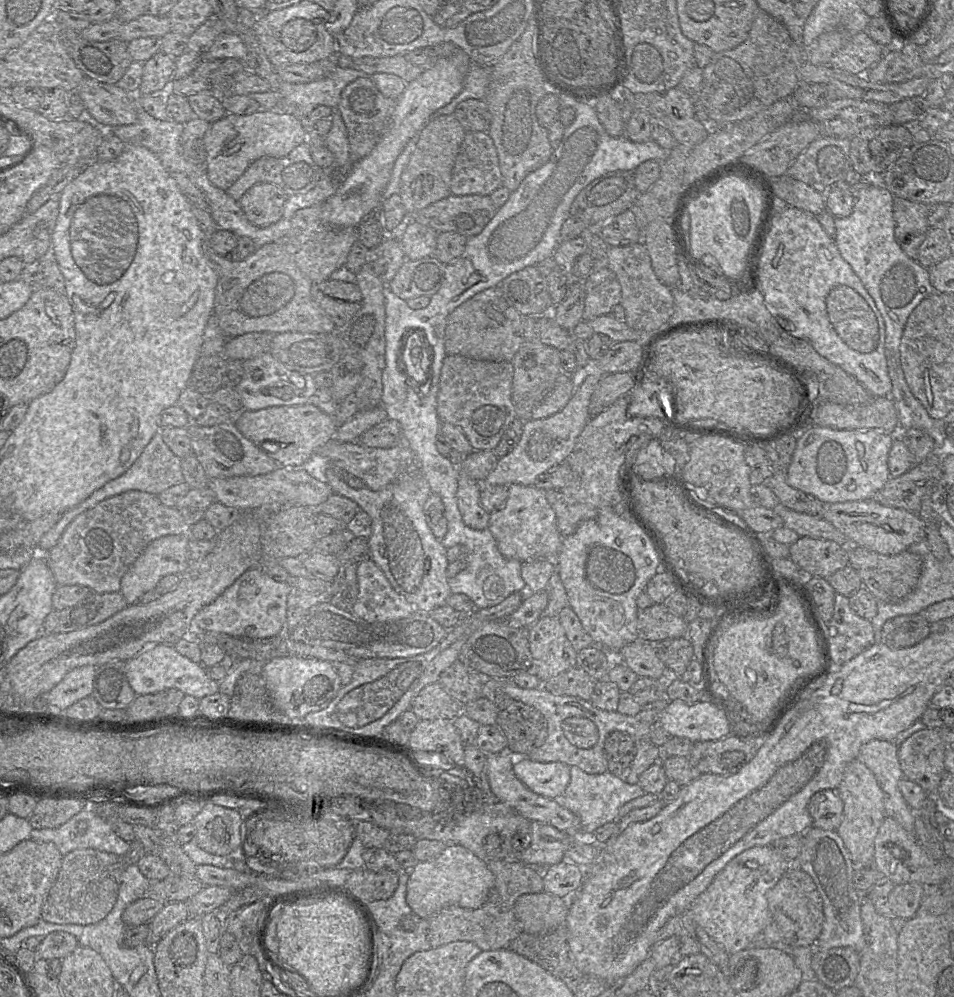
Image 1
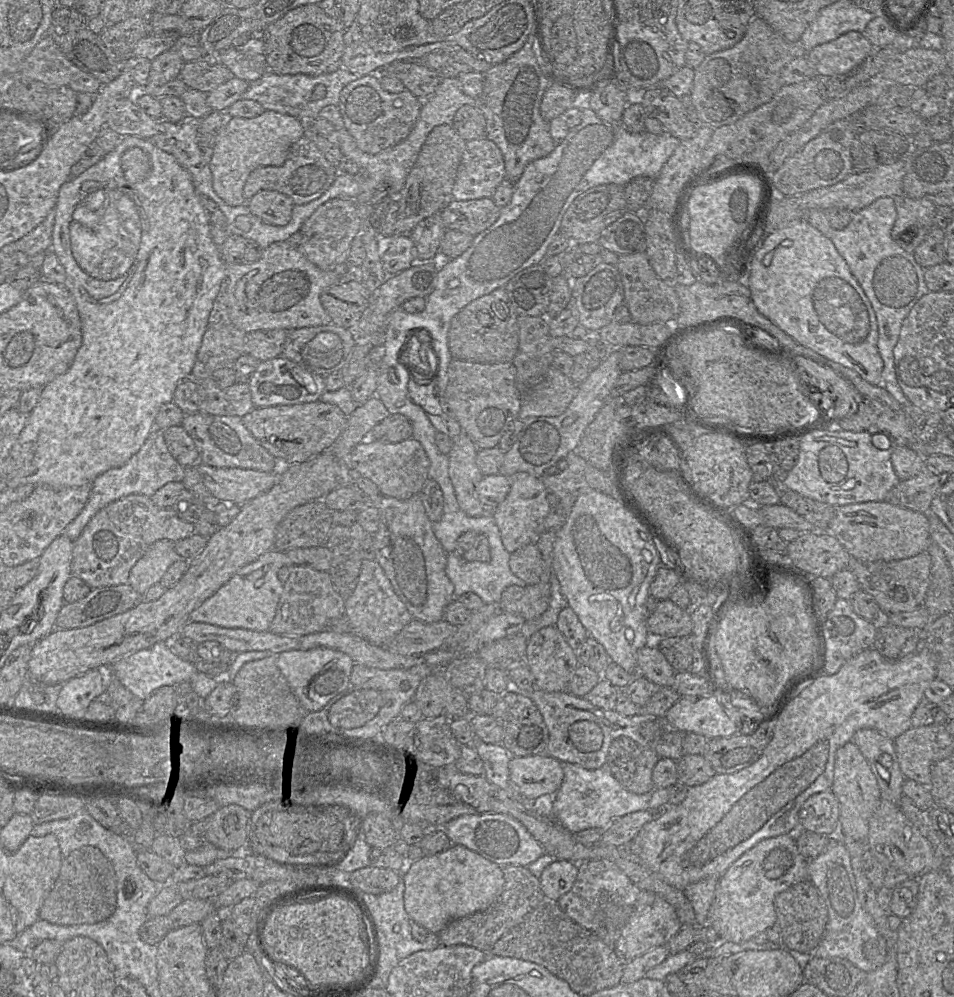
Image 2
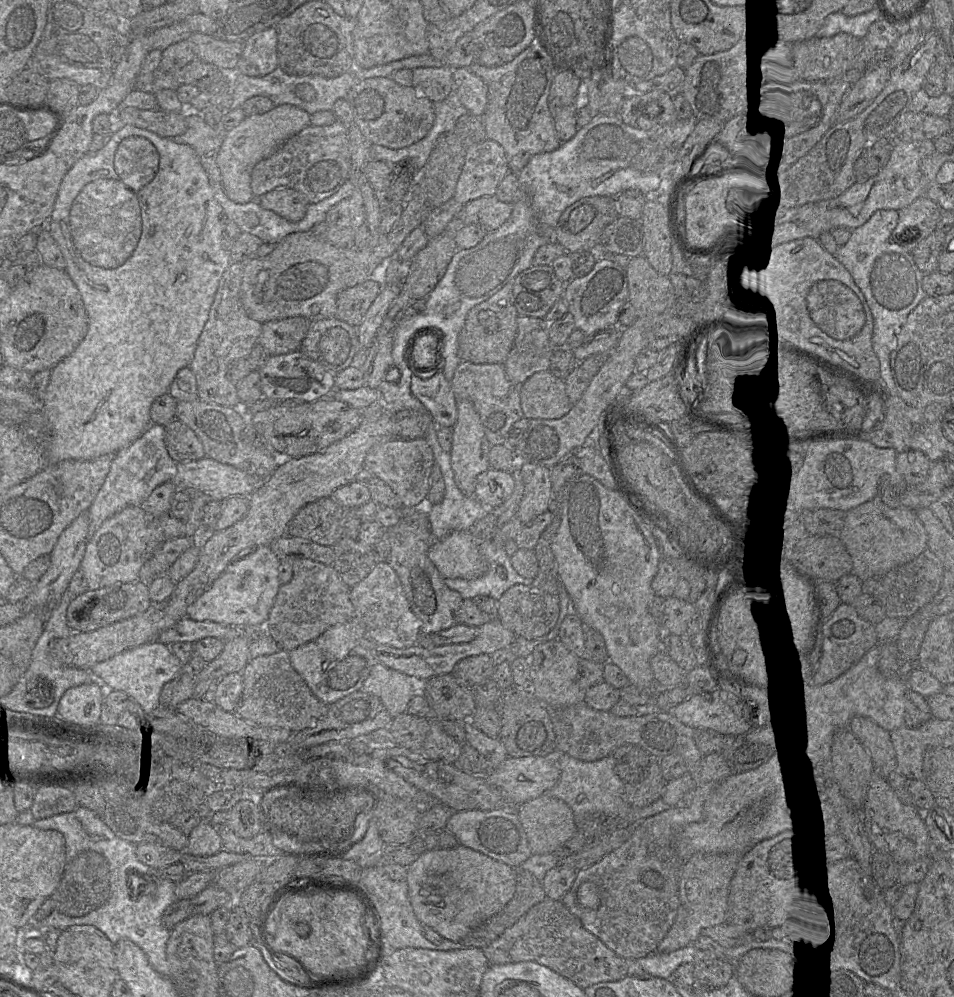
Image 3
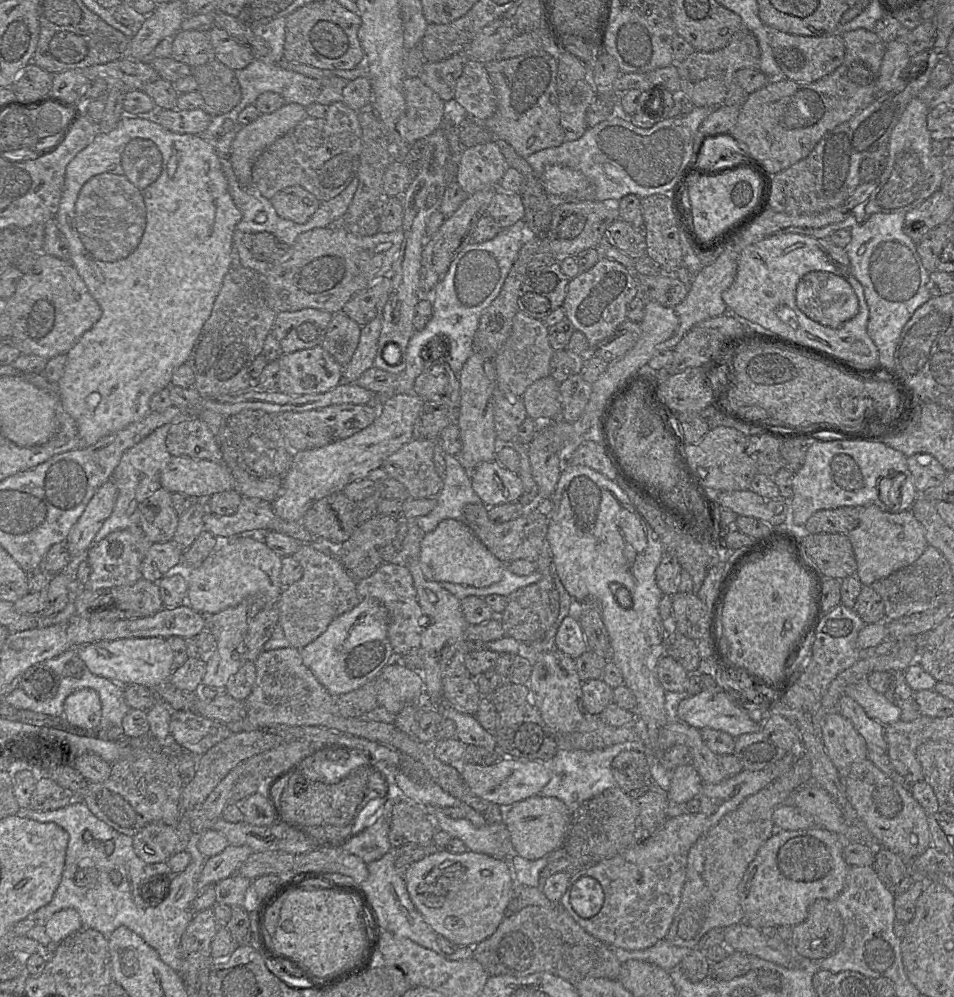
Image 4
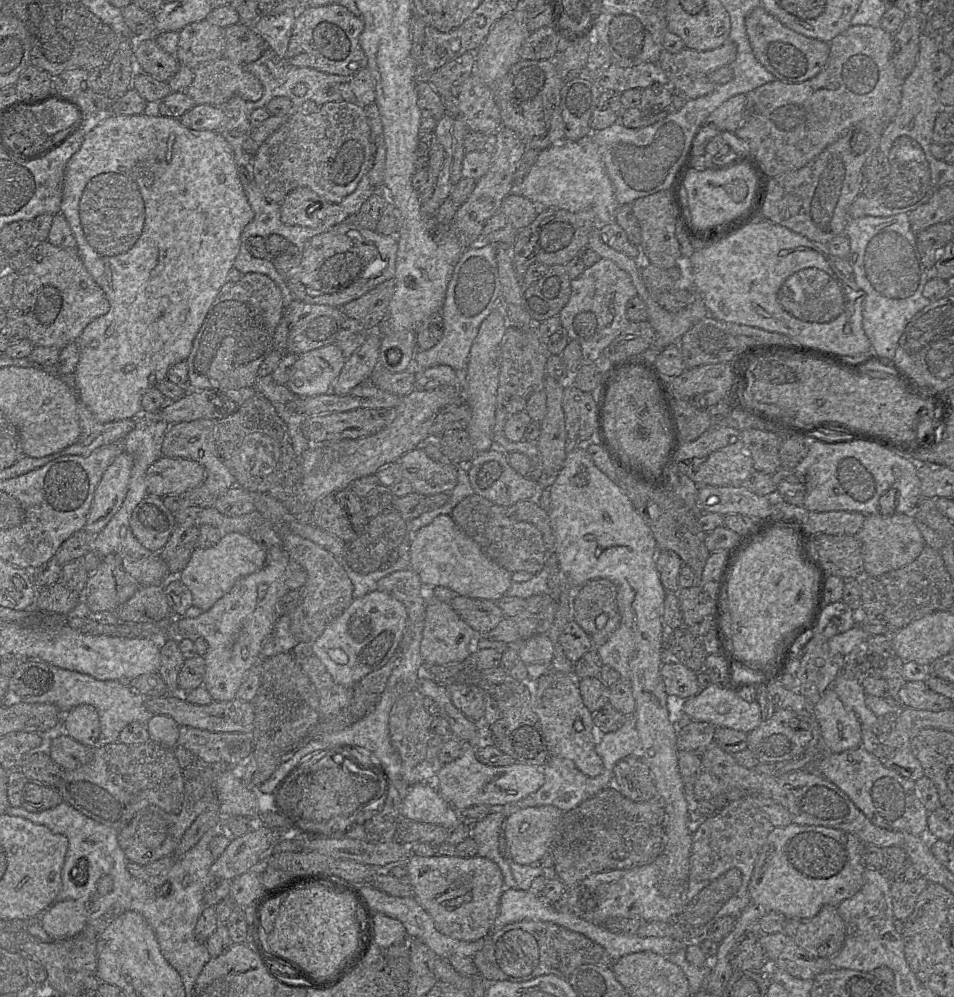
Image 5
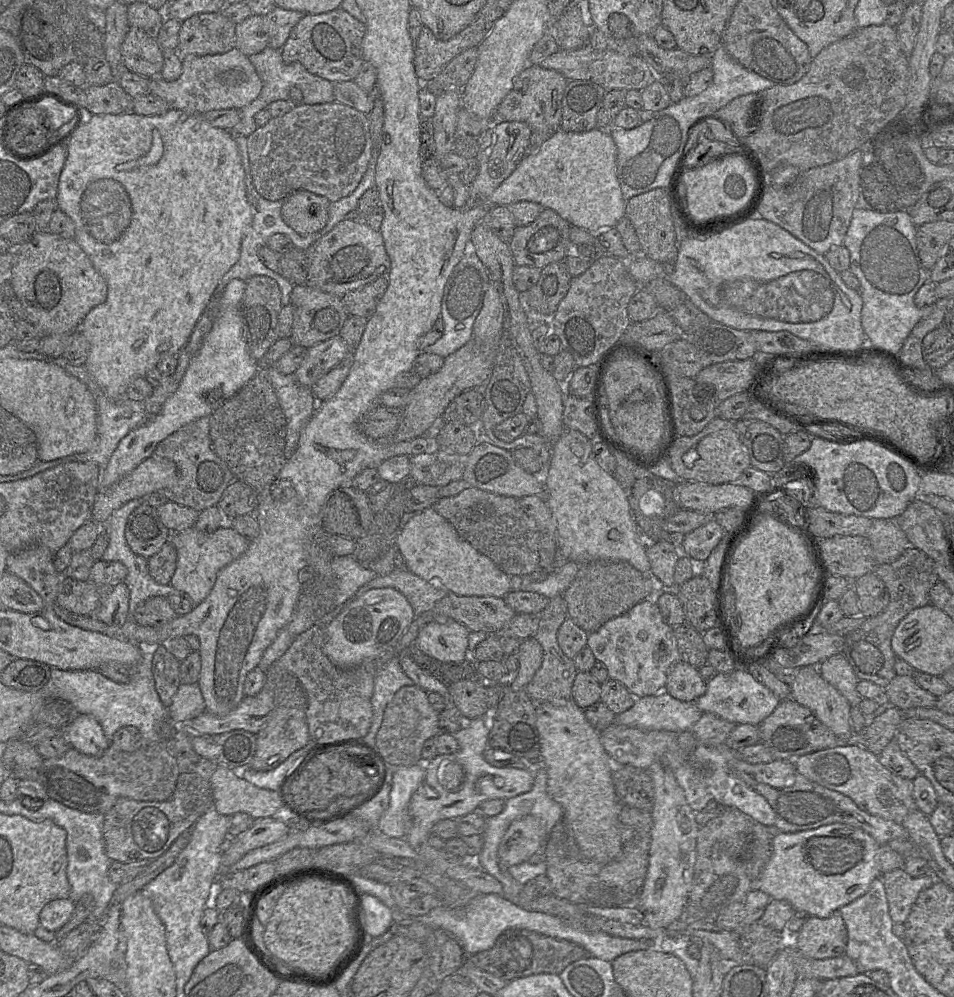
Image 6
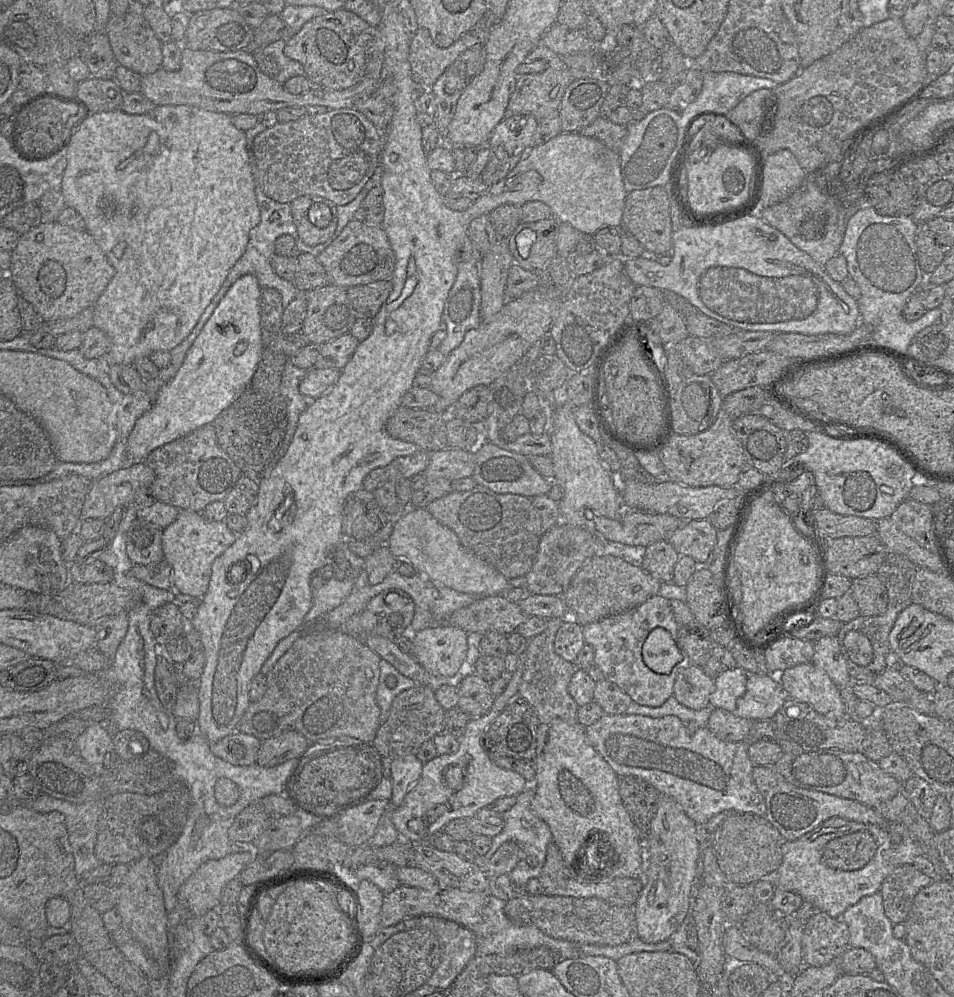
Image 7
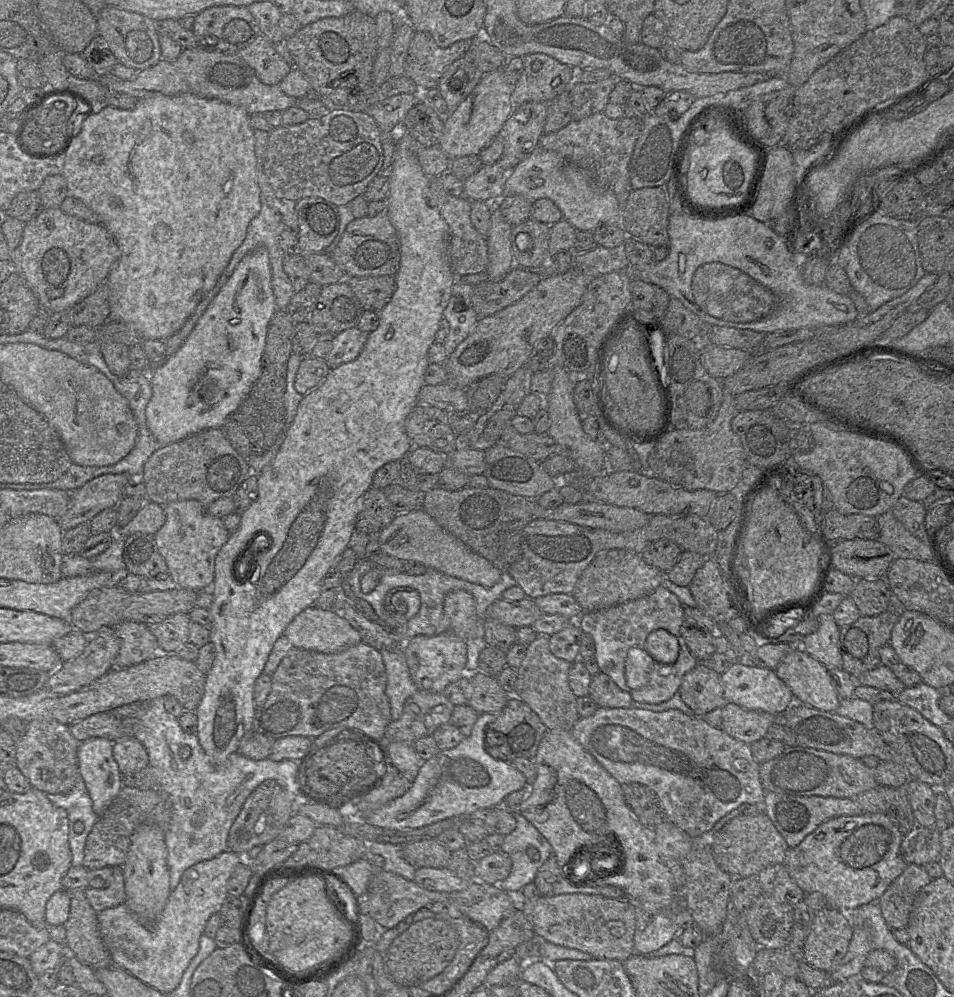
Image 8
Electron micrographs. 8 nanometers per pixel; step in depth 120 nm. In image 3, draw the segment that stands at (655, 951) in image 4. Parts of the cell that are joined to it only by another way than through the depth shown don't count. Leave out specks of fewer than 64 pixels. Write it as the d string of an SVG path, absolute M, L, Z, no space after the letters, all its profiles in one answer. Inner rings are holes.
M687 945L667 954L654 952L646 957L630 960L629 975L671 979L673 972L684 963L693 963L697 948Z

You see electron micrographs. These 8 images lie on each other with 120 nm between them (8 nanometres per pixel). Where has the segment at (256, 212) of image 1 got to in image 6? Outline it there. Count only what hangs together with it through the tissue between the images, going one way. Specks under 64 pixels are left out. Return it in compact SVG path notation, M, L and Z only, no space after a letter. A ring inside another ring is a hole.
M296 190L282 204L284 222L301 236L323 229L328 221L330 201L307 190Z

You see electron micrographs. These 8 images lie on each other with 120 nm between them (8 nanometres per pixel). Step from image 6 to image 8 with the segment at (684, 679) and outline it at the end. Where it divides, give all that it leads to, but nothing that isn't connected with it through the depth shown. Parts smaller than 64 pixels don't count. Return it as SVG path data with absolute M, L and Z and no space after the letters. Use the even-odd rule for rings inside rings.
M698 663L683 677L679 694L695 716L703 716L728 703L724 697L721 674L703 663Z

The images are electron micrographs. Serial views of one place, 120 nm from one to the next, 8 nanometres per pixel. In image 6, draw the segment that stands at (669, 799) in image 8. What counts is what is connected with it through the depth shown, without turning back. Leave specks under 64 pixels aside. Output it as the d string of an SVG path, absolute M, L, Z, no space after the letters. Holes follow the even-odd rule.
M613 723L600 731L599 736L614 766L631 765L647 770L653 763L660 762L668 767L695 813L702 811L710 801L716 801L725 807L740 810L755 822L774 827L775 813L768 801L729 769L729 762L737 757L738 750L727 746L698 744L694 751L685 752L678 745L677 734L664 730L645 731Z

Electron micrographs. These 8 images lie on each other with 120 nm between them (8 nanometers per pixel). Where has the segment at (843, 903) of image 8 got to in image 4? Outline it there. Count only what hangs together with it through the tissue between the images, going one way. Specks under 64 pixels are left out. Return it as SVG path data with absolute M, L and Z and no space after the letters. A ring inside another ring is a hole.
M818 826L801 830L777 829L762 844L739 885L744 922L758 929L763 926L795 926L805 920L808 908L815 900L835 900L844 889L850 868L843 857L845 843L840 835Z

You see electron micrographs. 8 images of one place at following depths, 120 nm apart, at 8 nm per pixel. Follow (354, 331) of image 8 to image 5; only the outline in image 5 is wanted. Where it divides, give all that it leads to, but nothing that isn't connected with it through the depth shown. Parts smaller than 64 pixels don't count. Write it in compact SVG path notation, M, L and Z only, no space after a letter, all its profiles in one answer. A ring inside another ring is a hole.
M335 343L302 353L285 385L298 397L326 394L338 378L345 360Z

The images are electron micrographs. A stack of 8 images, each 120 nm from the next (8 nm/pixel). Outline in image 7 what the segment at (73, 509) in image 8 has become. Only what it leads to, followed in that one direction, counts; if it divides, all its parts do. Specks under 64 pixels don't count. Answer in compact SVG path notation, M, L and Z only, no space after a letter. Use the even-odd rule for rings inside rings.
M138 462L92 481L80 520L106 520L117 508L134 504L135 492L141 487L151 487L154 480L153 469L145 462Z

